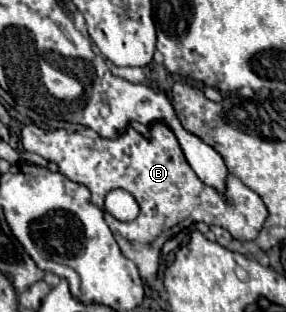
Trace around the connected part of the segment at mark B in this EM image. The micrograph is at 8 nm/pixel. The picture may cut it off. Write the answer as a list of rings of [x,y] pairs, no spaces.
[[[154,122],[150,126],[150,138],[138,134],[132,126],[122,130],[122,136],[114,140],[104,140],[100,136],[84,136],[80,132],[60,130],[44,130],[36,124],[22,126],[22,146],[28,152],[36,152],[50,162],[58,164],[58,170],[70,180],[84,184],[92,192],[92,202],[104,210],[104,196],[114,188],[128,190],[138,206],[140,214],[132,222],[120,222],[112,214],[104,212],[104,218],[112,230],[112,234],[120,234],[128,240],[146,244],[154,242],[160,232],[190,220],[190,222],[206,222],[208,226],[220,226],[228,230],[236,240],[254,240],[262,224],[268,216],[266,206],[260,196],[246,188],[236,176],[228,176],[226,196],[232,204],[226,202],[214,188],[202,184],[194,170],[188,166],[182,148],[174,136],[174,132],[164,122]]]

